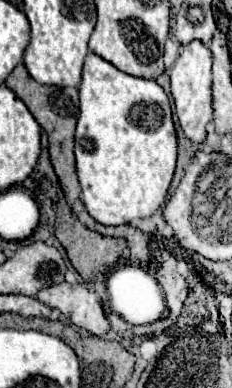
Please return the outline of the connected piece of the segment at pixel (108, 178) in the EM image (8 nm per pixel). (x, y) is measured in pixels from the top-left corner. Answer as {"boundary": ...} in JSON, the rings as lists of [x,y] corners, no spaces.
{"boundary":[[[88,52],[79,90],[79,116],[75,131],[75,162],[81,186],[80,199],[90,216],[106,226],[128,224],[134,218],[152,216],[166,200],[176,168],[176,130],[170,100],[154,80],[120,72],[94,52]]]}

